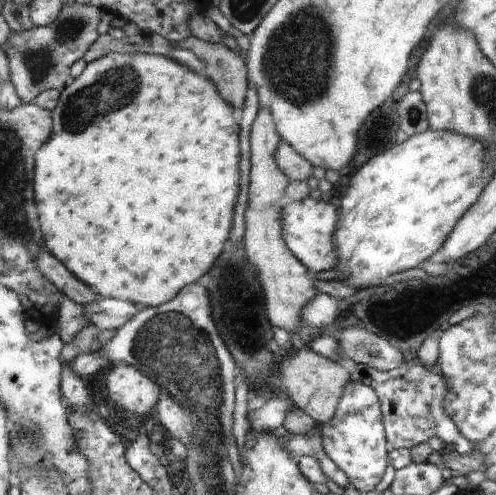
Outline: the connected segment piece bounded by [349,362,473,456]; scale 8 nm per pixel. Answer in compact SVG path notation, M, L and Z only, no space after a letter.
M418 362L400 363L391 371L378 369L358 363L349 374L352 381L370 385L381 400L382 424L385 437L395 449L411 449L422 442L428 442L432 436L438 436L460 456L468 456L473 446L460 434L459 428L443 409L443 396L447 391L446 378L438 366L427 367Z

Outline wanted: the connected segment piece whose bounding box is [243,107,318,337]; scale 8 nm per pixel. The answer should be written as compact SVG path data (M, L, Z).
M259 107L250 130L251 169L249 194L244 215L243 246L247 259L257 272L263 295L263 307L272 324L286 329L294 337L294 329L300 326L300 311L316 293L310 270L287 247L284 240L282 208L276 204L286 192L288 176L276 162L277 149L282 138L275 127L268 107Z

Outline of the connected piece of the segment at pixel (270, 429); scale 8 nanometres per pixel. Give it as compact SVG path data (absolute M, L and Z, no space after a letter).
M282 396L267 400L263 406L247 414L251 430L258 435L273 433L283 425L286 414L293 406L290 398Z

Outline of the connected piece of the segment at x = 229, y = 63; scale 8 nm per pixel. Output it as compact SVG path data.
M194 35L179 46L182 49L192 49L204 59L208 77L219 86L224 98L240 112L248 87L247 68L241 54L224 42L204 41Z

